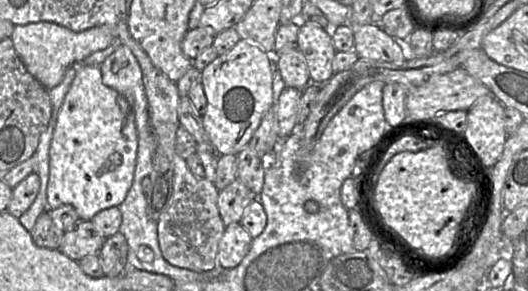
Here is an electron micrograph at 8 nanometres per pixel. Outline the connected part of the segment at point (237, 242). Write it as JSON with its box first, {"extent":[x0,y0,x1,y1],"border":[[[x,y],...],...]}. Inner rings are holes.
{"extent":[217,223,253,269],"border":[[[240,223],[226,226],[218,244],[217,264],[223,269],[237,267],[248,254],[253,237]]]}

